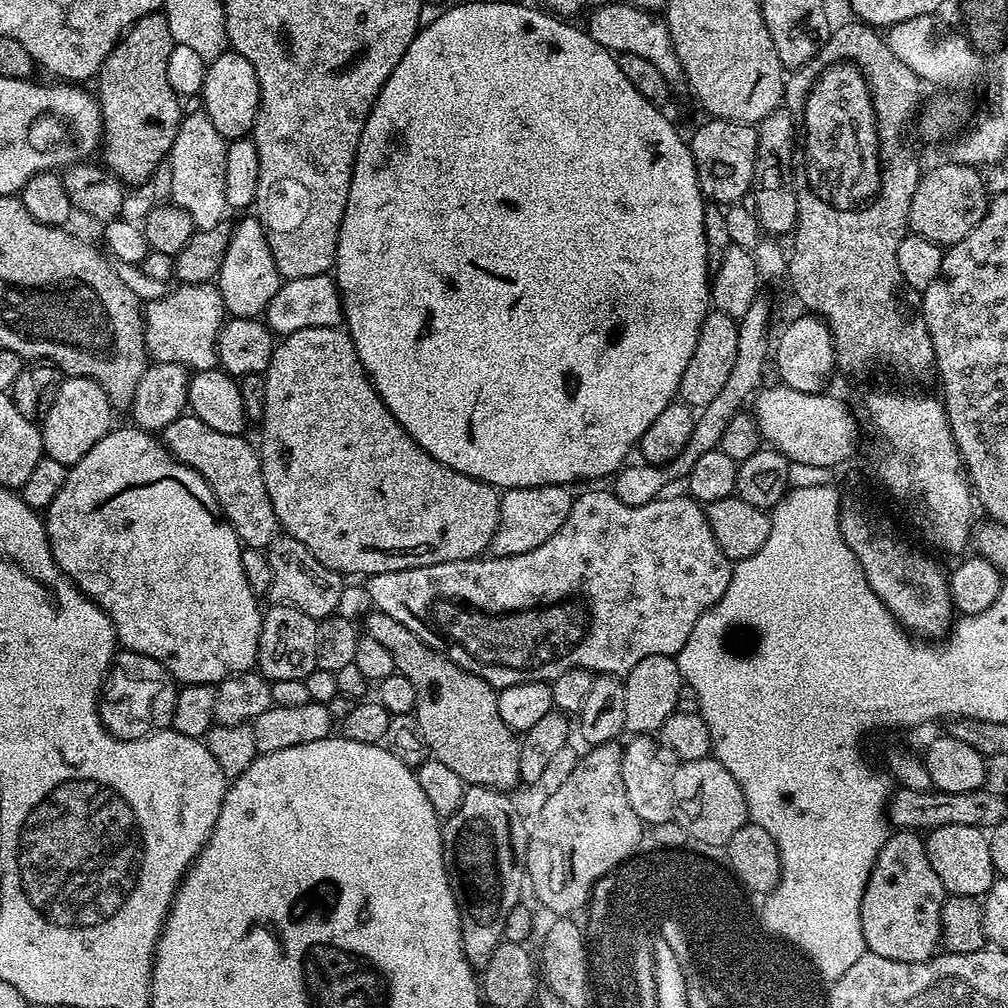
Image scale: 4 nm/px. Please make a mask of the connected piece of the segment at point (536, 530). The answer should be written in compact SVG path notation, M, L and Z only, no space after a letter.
M551 484L541 488L507 489L500 497L500 525L490 545L491 555L513 556L514 554L526 554L526 550L534 550L538 546L542 546L542 542L546 542L552 537L562 526L562 522L566 522L574 499L574 492L572 491L571 487L562 484Z

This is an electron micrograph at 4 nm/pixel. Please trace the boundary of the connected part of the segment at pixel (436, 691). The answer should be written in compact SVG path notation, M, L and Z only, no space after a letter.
M369 612L363 631L378 638L378 642L390 650L396 671L410 678L416 695L414 715L435 760L450 766L468 786L512 790L515 784L519 785L520 742L517 733L506 726L502 714L498 714L497 689L489 686L475 671L467 672L463 663L445 652L426 646L418 634L410 634L410 630L406 630L402 622L394 622L390 614Z

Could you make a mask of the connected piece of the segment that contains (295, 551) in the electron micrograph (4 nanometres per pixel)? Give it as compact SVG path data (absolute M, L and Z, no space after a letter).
M281 534L266 551L272 571L267 599L272 600L273 605L281 604L294 610L302 610L302 614L310 614L310 618L318 622L339 609L336 607L344 596L345 577L318 562L318 558L314 558L314 554L310 554L310 550L302 546L302 542L298 542L293 536Z

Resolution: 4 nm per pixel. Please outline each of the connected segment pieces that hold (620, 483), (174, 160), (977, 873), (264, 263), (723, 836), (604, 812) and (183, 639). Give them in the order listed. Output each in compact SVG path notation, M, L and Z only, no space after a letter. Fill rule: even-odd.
M757 298L746 310L746 314L738 321L738 358L734 358L734 370L730 378L726 381L726 386L722 386L722 391L714 397L714 402L710 402L702 409L699 409L696 416L696 425L690 434L690 442L667 466L657 466L647 462L640 464L629 463L620 469L615 477L614 494L626 506L642 506L646 502L657 499L665 491L671 480L687 477L688 471L710 450L719 448L722 434L726 434L726 426L741 411L744 403L751 401L755 397L758 389L765 383L764 366L770 362L770 340L768 344L768 331L772 328L772 304L765 298ZM760 384L760 385L759 385ZM632 464L632 465L631 465ZM661 491L661 492L660 492Z
M196 110L183 117L178 126L178 134L168 153L168 188L172 191L171 203L177 204L186 214L190 214L197 229L213 228L225 223L224 215L230 212L226 202L226 150L229 141L214 127L214 122L203 110Z
M938 826L927 833L924 849L945 893L983 898L998 878L992 861L992 845L985 829L974 826Z
M255 218L240 220L232 228L232 237L226 246L226 254L222 258L222 266L218 277L218 287L222 294L224 311L229 317L259 317L267 313L270 298L278 294L282 277L274 254L270 250L270 242L266 238L264 228Z
M715 758L685 760L678 764L674 774L674 802L674 819L686 830L688 837L712 848L723 849L741 826L749 823L746 798L738 782L734 782L730 770Z
M613 742L610 744L598 744L587 749L581 755L579 762L574 766L574 774L570 774L566 778L566 782L562 782L562 786L558 786L558 790L547 793L543 797L544 805L540 808L540 813L536 816L536 825L532 828L532 837L528 840L528 860L526 856L526 880L530 885L530 892L536 895L536 900L544 908L549 908L550 911L556 912L557 917L564 918L578 908L583 909L592 895L593 884L598 883L603 876L608 875L613 868L619 868L625 860L629 859L637 851L636 848L640 844L640 829L642 823L638 814L634 812L634 807L630 804L630 798L627 797L625 783L622 778L623 751L619 743Z
M135 426L127 427L113 427L111 432L105 434L98 442L94 442L94 446L90 446L90 450L77 464L69 467L66 482L62 490L58 490L58 498L50 502L50 506L42 516L52 557L60 570L70 577L72 583L108 615L121 649L154 658L154 662L161 664L172 675L172 679L181 685L215 686L227 676L249 671L256 664L258 654L262 608L256 605L259 604L258 597L250 590L250 582L246 582L246 574L242 574L240 557L242 545L234 529L225 520L220 510L220 503L206 481L190 466L178 463L153 433Z

